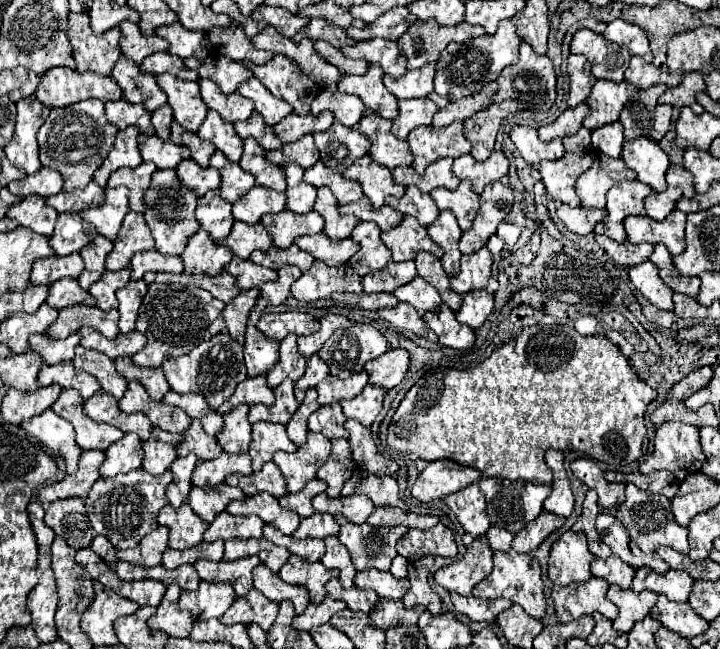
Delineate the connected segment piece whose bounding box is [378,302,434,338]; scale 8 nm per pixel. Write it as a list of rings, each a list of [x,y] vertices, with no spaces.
[[[398,304],[396,308],[390,310],[378,310],[378,316],[382,320],[386,320],[388,324],[392,324],[394,328],[402,328],[402,330],[410,330],[422,338],[426,336],[434,336],[434,332],[424,324],[424,320],[416,314],[416,310],[410,304]]]

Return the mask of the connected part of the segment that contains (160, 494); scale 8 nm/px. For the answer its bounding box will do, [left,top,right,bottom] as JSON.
[86,468,172,548]

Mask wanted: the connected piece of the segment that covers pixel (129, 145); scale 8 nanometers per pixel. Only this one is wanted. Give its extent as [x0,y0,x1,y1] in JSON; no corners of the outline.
[94,126,142,188]

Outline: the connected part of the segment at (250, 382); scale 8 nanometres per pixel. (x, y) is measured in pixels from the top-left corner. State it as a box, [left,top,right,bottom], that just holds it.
[216,376,274,414]

